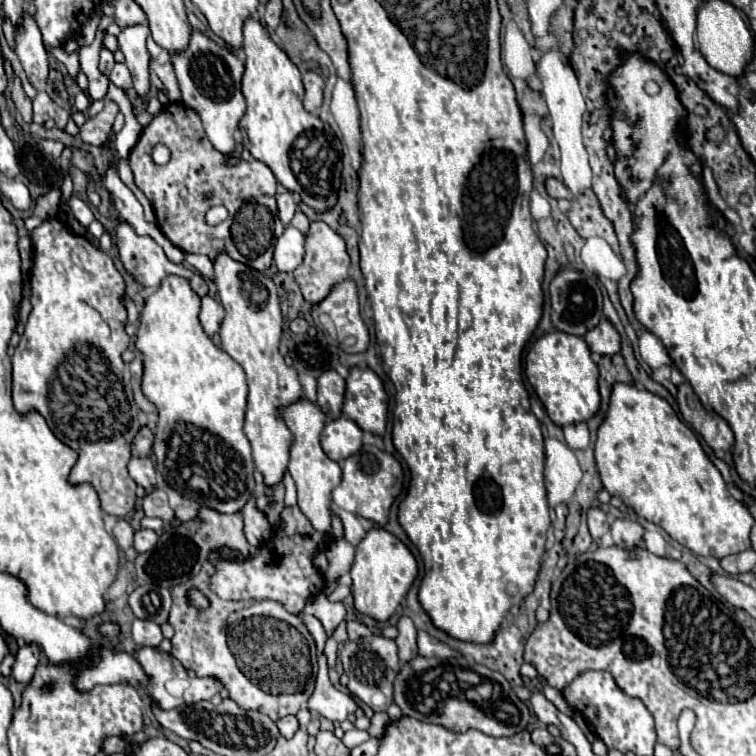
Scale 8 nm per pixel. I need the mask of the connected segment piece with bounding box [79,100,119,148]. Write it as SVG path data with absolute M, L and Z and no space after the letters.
M107 100L105 108L95 118L85 120L85 124L79 128L79 140L85 142L85 144L101 148L103 142L107 140L109 132L111 132L111 126L113 126L113 120L115 120L117 112L119 112L117 104Z

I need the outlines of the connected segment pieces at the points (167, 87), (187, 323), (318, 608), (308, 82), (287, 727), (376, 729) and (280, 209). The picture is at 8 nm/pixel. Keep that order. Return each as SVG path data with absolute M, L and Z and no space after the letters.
M151 62L151 84L157 90L161 90L169 98L169 102L181 102L181 92L179 92L179 84L177 84L171 62L167 62L163 66Z
M169 276L161 282L159 290L149 296L143 308L143 316L139 320L135 346L143 354L145 364L143 394L155 404L159 414L153 452L157 456L157 472L173 490L191 500L191 504L211 508L221 514L235 514L243 510L243 506L255 492L251 446L243 432L247 382L243 368L229 354L217 348L203 332L197 318L199 310L201 298L191 290L189 280Z
M323 592L311 597L309 602L305 604L303 612L313 614L323 624L327 634L331 634L335 630L335 626L345 618L343 604L341 602L329 602Z
M307 72L303 74L303 84L305 84L305 100L303 106L307 112L315 114L323 102L323 78L317 72Z
M285 716L285 718L281 718L281 720L277 722L277 726L279 726L279 730L281 730L281 734L283 734L285 738L293 738L293 734L295 734L297 728L299 728L299 722L297 722L295 716Z
M386 712L375 713L375 715L371 718L371 725L367 730L369 735L371 737L381 736L390 721L391 720Z
M291 192L277 194L277 214L279 214L283 226L289 226L289 222L291 222L291 218L293 218L295 210L297 210L297 204L295 204Z

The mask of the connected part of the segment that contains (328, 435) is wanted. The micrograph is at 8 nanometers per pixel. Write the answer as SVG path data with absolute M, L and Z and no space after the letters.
M345 416L327 422L321 432L323 452L335 462L343 462L349 454L355 454L361 448L361 440L363 430Z

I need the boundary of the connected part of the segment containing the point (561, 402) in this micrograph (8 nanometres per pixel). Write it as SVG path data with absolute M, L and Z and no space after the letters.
M565 332L545 334L529 350L525 374L555 426L565 428L577 422L587 422L599 412L599 370L591 360L591 350L583 338Z

